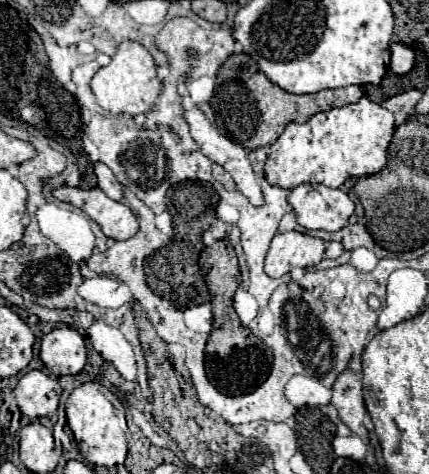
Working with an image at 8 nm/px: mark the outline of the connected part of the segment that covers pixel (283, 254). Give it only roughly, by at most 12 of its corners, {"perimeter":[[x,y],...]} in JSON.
{"perimeter":[[298,231],[278,233],[266,273],[282,277],[324,259],[324,241]]}

